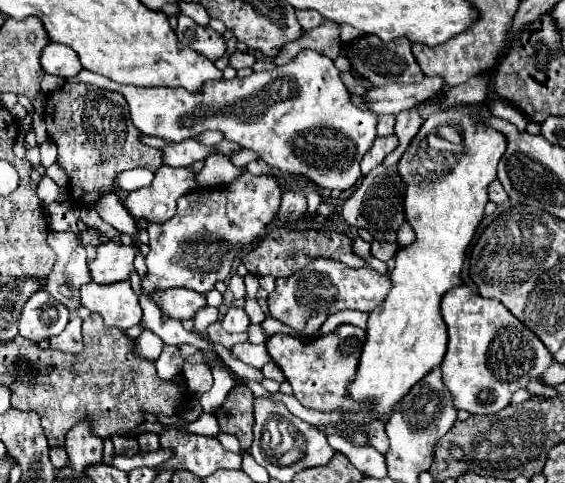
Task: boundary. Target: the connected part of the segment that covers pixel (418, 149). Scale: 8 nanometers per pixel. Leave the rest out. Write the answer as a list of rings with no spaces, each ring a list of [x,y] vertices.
[[[461,107],[427,117],[399,161],[397,169],[407,183],[407,221],[417,233],[417,241],[401,247],[395,253],[395,269],[389,273],[393,287],[383,305],[369,313],[367,339],[359,357],[357,375],[347,387],[347,393],[355,403],[371,403],[369,411],[309,411],[299,405],[295,395],[268,392],[260,383],[235,375],[217,355],[203,353],[213,373],[211,391],[199,399],[205,413],[215,413],[225,401],[229,389],[233,389],[237,383],[245,383],[255,397],[279,399],[295,417],[301,417],[307,423],[329,425],[337,429],[351,445],[369,445],[367,425],[373,421],[387,423],[395,405],[411,391],[411,387],[443,361],[447,349],[447,325],[439,311],[439,303],[445,291],[461,285],[459,273],[465,261],[465,251],[479,221],[483,219],[483,209],[489,201],[487,185],[495,179],[497,163],[505,149],[507,139],[501,131],[479,123],[469,109]]]

